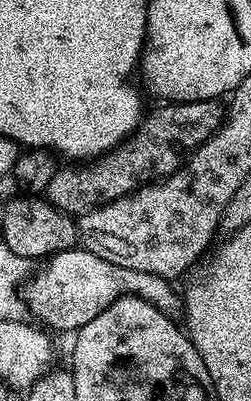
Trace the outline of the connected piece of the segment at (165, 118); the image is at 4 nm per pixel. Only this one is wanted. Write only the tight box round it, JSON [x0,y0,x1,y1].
[45,101,225,217]

